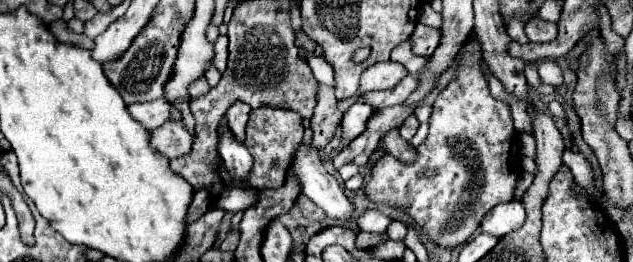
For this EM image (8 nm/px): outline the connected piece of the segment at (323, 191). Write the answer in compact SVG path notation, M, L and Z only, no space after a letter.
M302 144L302 148L298 148L292 160L292 168L302 182L304 194L314 204L318 204L328 218L336 220L342 226L352 218L352 212L354 212L352 200L344 194L336 178L326 172L326 168L322 166L320 154L314 152L314 148L308 148L306 144Z

